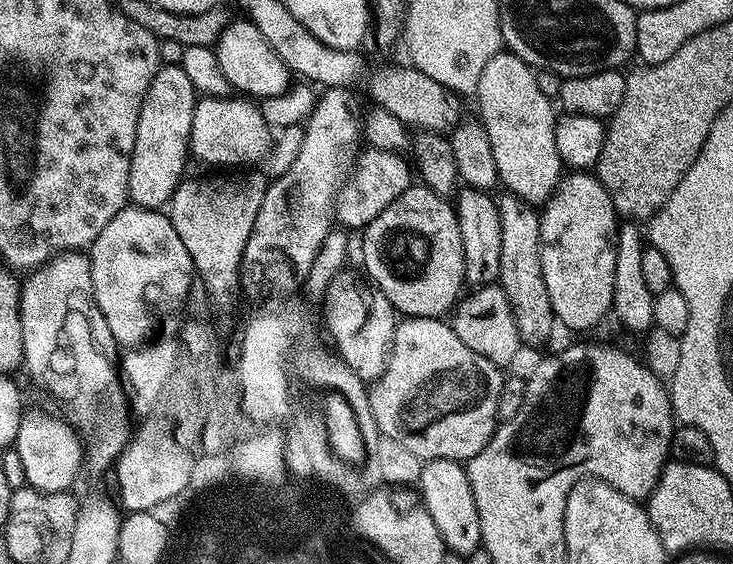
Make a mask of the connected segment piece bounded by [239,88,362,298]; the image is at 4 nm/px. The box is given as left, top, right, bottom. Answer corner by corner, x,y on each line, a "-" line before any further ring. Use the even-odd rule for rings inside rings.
326,88
319,93
316,105
303,125
304,137
300,149
292,160
292,165
267,185
261,209
254,220
249,241
246,242
244,256
240,264
240,279
243,291
252,296
272,296
268,298
288,298
291,292
301,291
314,258
318,257
322,242
334,228
334,201
349,172
354,167
358,149
362,144
362,116
356,113
353,93
347,88

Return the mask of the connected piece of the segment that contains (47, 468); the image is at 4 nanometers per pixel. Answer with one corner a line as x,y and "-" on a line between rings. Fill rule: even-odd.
25,411
20,418
15,445
22,462
24,483
39,492
66,492
73,486
76,475
85,463
84,450
77,431
65,420
48,412

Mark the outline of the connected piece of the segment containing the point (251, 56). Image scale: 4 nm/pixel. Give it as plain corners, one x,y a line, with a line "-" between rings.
233,19
222,30
214,45
216,52
216,64
220,72
233,84
237,93
248,98
263,98
265,96
277,96
288,91
290,87
290,73
287,66
270,50
270,42
262,38
259,23
251,19

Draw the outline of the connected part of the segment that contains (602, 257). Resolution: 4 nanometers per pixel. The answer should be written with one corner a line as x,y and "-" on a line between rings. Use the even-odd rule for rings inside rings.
572,170
561,179
552,197
542,205
540,212
540,257
542,278
546,282
546,294
550,294
552,313
561,325
584,332
592,328
604,315
612,312
614,290
614,254
616,253
616,230
618,217
610,194
591,171

